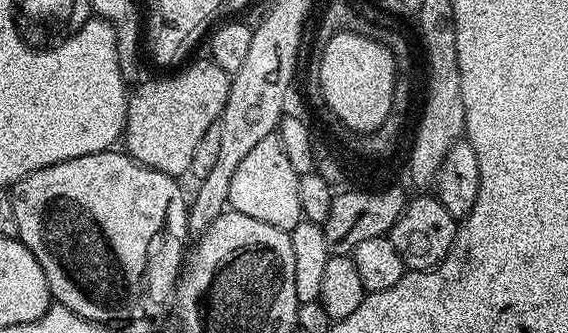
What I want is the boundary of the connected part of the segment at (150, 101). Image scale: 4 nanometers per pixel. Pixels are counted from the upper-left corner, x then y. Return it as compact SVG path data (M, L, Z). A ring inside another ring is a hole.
M213 60L194 61L183 67L188 69L175 71L180 73L172 77L147 81L136 89L134 86L127 103L127 122L121 138L122 144L127 144L125 152L128 157L174 178L190 170L193 151L197 151L201 135L205 135L205 131L220 120L226 99L229 98L229 74L217 67Z

